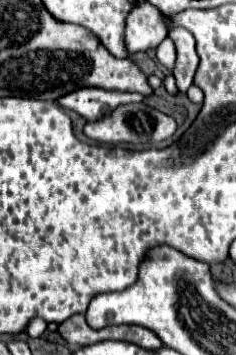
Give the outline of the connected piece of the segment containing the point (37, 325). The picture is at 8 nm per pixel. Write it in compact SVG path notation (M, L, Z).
M33 318L29 322L29 325L27 326L26 333L31 338L38 338L47 329L47 326L48 326L47 322L44 321L43 319L41 319L41 318Z

